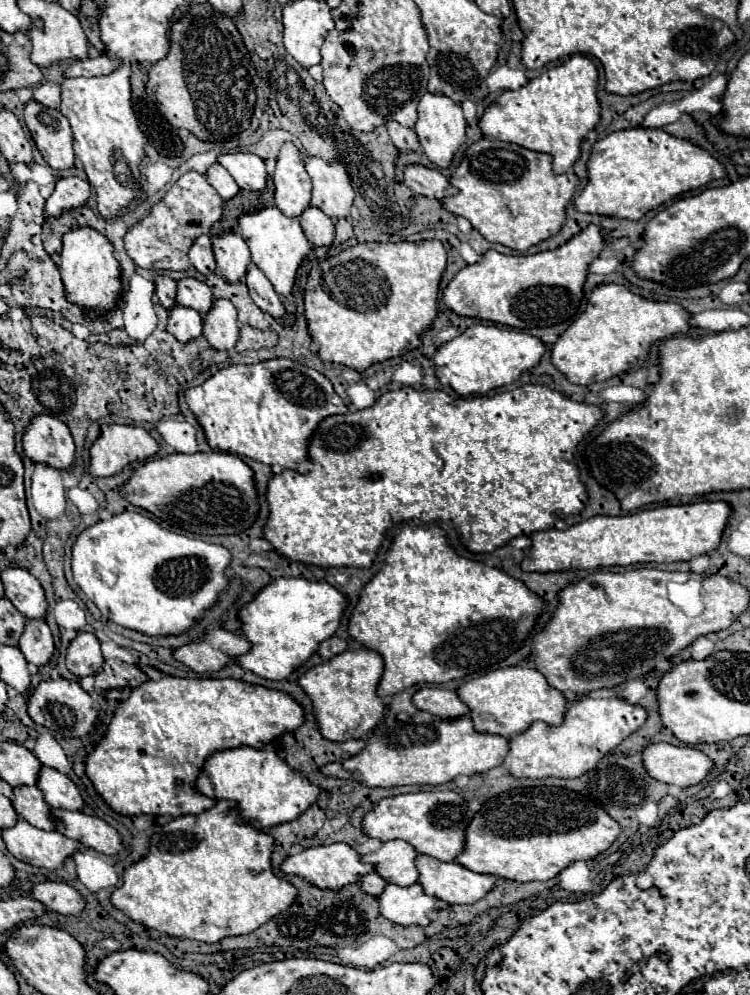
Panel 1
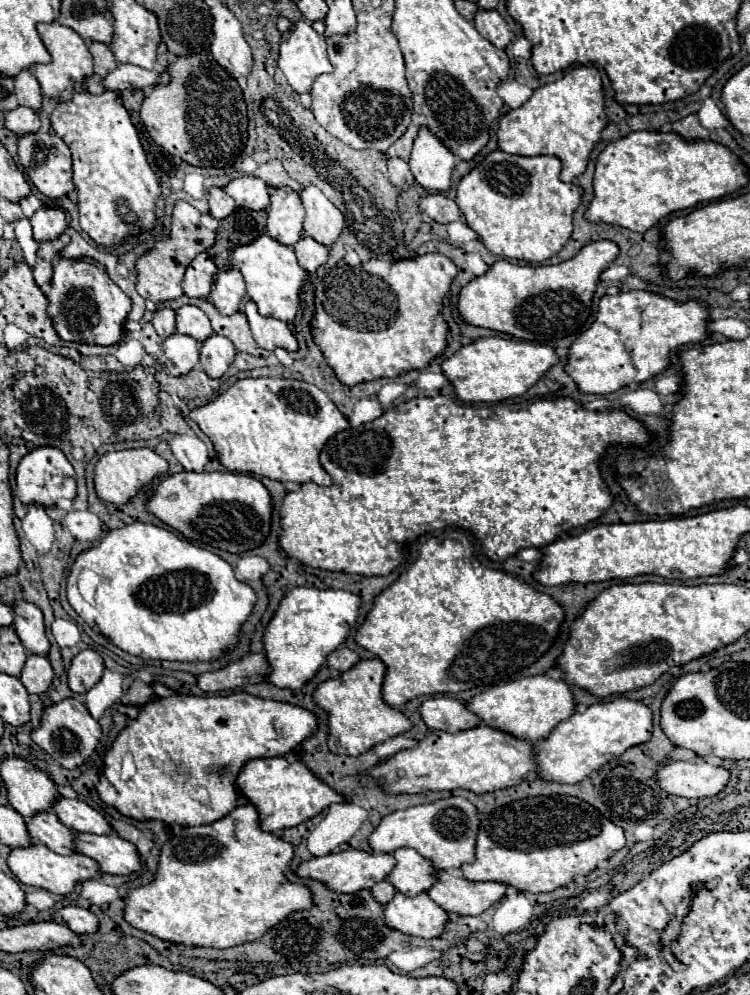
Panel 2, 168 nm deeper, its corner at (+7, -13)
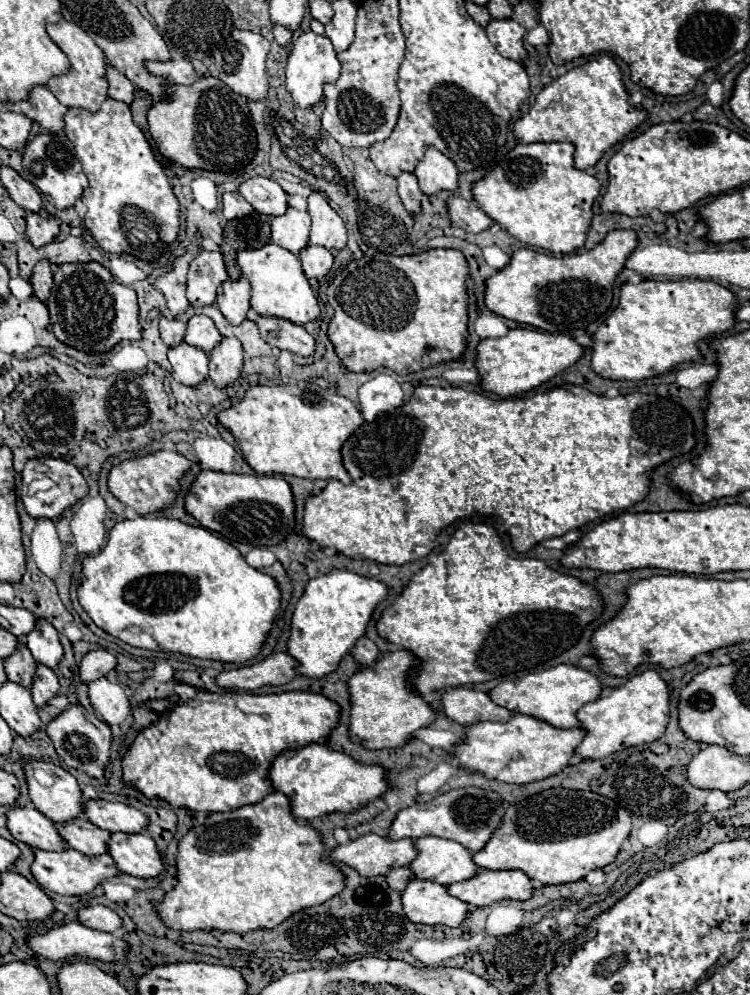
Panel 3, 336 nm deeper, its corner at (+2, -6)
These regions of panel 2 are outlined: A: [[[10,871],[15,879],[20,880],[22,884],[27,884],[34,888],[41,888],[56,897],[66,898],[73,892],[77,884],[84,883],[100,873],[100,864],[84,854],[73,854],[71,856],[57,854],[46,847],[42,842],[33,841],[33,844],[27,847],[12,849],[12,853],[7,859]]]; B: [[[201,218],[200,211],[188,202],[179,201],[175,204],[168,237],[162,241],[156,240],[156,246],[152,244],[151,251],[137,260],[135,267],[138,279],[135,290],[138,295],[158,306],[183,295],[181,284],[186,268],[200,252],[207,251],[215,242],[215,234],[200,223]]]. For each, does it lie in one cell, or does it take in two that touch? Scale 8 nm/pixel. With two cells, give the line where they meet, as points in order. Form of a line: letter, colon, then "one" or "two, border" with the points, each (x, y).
A: one
B: one

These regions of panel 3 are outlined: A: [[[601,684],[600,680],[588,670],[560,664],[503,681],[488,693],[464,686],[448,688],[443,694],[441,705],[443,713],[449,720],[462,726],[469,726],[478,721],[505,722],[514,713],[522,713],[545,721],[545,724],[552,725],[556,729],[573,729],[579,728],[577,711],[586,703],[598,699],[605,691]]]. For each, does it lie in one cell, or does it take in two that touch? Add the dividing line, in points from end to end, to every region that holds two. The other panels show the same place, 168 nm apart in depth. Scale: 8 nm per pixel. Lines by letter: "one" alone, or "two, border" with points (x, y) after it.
A: two, border (488, 693), (488, 696), (496, 704), (508, 708), (513, 713)

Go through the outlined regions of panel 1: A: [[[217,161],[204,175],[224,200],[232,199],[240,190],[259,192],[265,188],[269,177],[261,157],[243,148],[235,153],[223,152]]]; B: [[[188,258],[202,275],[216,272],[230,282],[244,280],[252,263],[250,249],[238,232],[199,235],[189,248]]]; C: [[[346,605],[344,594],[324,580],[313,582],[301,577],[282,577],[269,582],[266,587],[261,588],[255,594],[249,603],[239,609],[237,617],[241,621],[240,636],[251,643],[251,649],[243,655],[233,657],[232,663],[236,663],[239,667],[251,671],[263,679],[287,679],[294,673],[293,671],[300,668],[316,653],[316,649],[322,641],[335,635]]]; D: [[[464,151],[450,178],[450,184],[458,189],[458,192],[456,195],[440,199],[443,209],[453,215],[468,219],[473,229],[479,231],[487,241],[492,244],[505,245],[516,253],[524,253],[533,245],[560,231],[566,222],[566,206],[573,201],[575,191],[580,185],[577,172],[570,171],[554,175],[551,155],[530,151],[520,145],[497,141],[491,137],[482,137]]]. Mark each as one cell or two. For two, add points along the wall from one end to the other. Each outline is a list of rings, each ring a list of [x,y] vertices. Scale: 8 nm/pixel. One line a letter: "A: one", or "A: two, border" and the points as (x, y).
A: two, border (217, 162), (226, 170), (240, 189)
B: two, border (210, 236), (213, 254), (216, 271)
C: one
D: one

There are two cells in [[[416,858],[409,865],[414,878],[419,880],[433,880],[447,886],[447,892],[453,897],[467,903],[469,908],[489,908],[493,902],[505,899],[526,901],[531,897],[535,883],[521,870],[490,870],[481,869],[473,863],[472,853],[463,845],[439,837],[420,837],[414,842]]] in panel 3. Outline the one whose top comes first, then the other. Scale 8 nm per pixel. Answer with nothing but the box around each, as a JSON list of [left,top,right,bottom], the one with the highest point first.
[[409,837,480,886],[447,869,535,908]]

